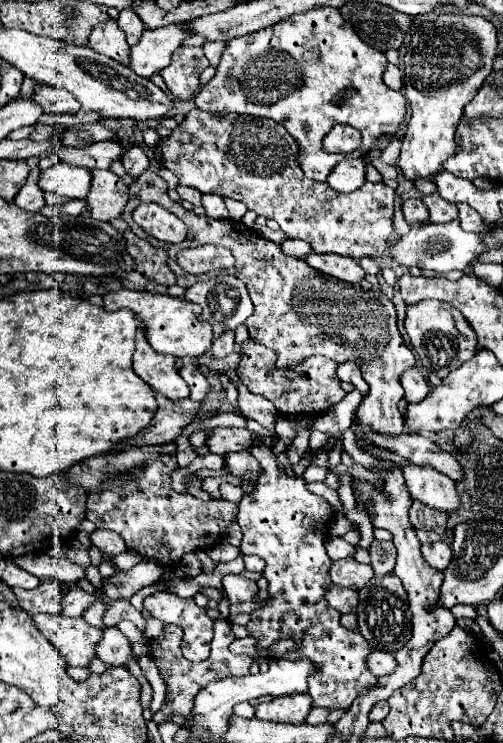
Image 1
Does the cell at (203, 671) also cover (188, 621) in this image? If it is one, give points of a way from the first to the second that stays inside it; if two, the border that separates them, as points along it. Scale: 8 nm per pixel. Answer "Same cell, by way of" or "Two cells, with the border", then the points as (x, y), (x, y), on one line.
Two cells, with the border (165, 625), (175, 624), (184, 630), (182, 644), (180, 644), (182, 654), (190, 662), (198, 663), (205, 661), (210, 655), (214, 621)

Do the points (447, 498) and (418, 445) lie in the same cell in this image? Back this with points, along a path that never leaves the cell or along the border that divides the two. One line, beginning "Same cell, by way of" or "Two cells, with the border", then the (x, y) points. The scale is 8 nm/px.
Two cells, with the border (409, 462), (420, 466), (431, 466), (434, 470), (444, 474), (445, 477), (451, 478), (456, 483)

